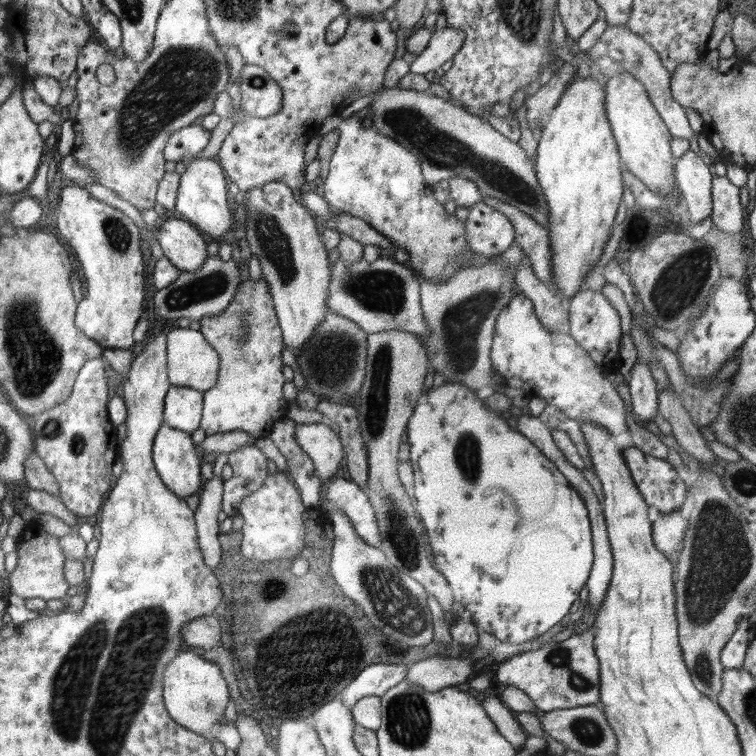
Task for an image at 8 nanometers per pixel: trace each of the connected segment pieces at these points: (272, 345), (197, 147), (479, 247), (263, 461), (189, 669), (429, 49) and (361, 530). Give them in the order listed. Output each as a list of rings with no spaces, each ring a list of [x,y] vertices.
[[[263,275],[258,280],[242,276],[230,305],[220,315],[199,321],[199,331],[220,358],[218,379],[212,388],[203,392],[199,427],[206,435],[244,431],[257,439],[268,437],[274,423],[287,416],[290,404],[282,393],[285,383],[282,350],[285,343],[268,282]]]
[[[190,125],[174,131],[164,147],[166,161],[179,161],[184,158],[194,158],[211,138],[211,130],[202,125]]]
[[[482,200],[473,208],[468,209],[468,218],[465,222],[466,239],[469,250],[484,257],[500,256],[515,242],[515,231],[512,224],[500,211],[492,209]]]
[[[240,446],[228,453],[233,475],[223,481],[222,509],[228,517],[238,513],[240,499],[262,486],[268,475],[268,459],[255,446]]]
[[[188,648],[176,653],[176,657],[164,667],[162,699],[170,718],[196,734],[214,740],[213,730],[218,718],[228,705],[227,682],[216,663],[196,655]]]
[[[448,24],[441,30],[436,29],[432,32],[430,42],[409,66],[409,71],[414,74],[425,75],[431,70],[435,71],[441,68],[460,50],[464,40],[462,29],[448,27]]]
[[[341,475],[332,478],[328,483],[326,504],[323,508],[330,514],[334,509],[342,509],[348,515],[348,520],[352,521],[358,536],[378,549],[380,546],[378,519],[365,489]]]

